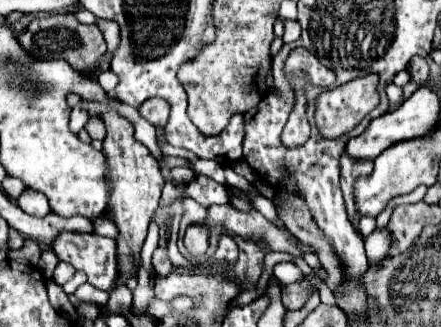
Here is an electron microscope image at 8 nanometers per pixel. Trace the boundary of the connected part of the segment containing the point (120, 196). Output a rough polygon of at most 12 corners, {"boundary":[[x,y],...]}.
{"boundary":[[98,101],[106,125],[110,207],[120,231],[120,285],[140,247],[164,179],[134,125]]}

